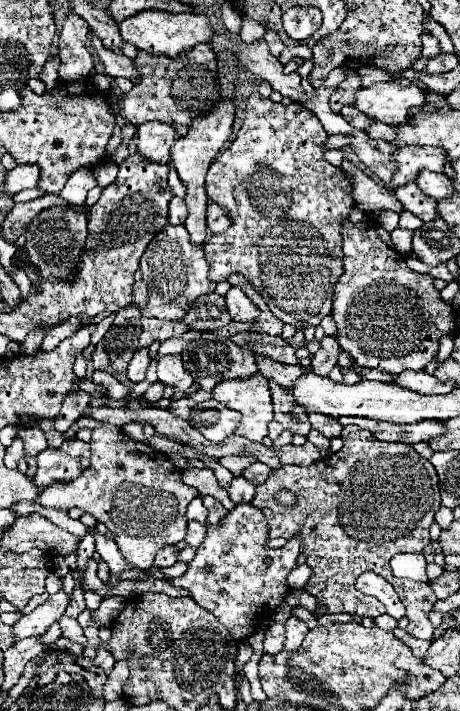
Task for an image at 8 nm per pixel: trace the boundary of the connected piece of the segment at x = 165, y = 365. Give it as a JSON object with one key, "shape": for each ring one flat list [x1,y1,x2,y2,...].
{"shape":[[164,356,158,362,158,380,180,390,180,392,188,392,190,386,194,384,192,376,184,370,182,366,182,358,180,356]]}

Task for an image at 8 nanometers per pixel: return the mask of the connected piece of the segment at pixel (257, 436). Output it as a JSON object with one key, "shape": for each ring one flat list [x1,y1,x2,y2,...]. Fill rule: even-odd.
{"shape":[[254,374,250,378,224,380,212,390,212,394,214,400,222,402,226,408,242,414,242,424,236,428,238,436,262,442,268,434,268,424,274,420,270,386,264,376]]}

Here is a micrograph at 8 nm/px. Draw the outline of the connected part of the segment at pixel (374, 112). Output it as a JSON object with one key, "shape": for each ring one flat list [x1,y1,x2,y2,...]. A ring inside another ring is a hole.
{"shape":[[376,82,356,92,354,108,384,124,402,124,410,118,414,108,424,104,424,100,426,94,414,84]]}

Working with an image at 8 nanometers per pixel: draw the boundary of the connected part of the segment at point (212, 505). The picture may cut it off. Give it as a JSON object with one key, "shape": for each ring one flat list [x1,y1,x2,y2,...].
{"shape":[[204,496,204,506,208,508,208,524,216,524,216,522,220,522,222,518,224,518,224,514,228,512,228,510,224,510,224,506,216,500,216,498,212,498,212,496]]}

